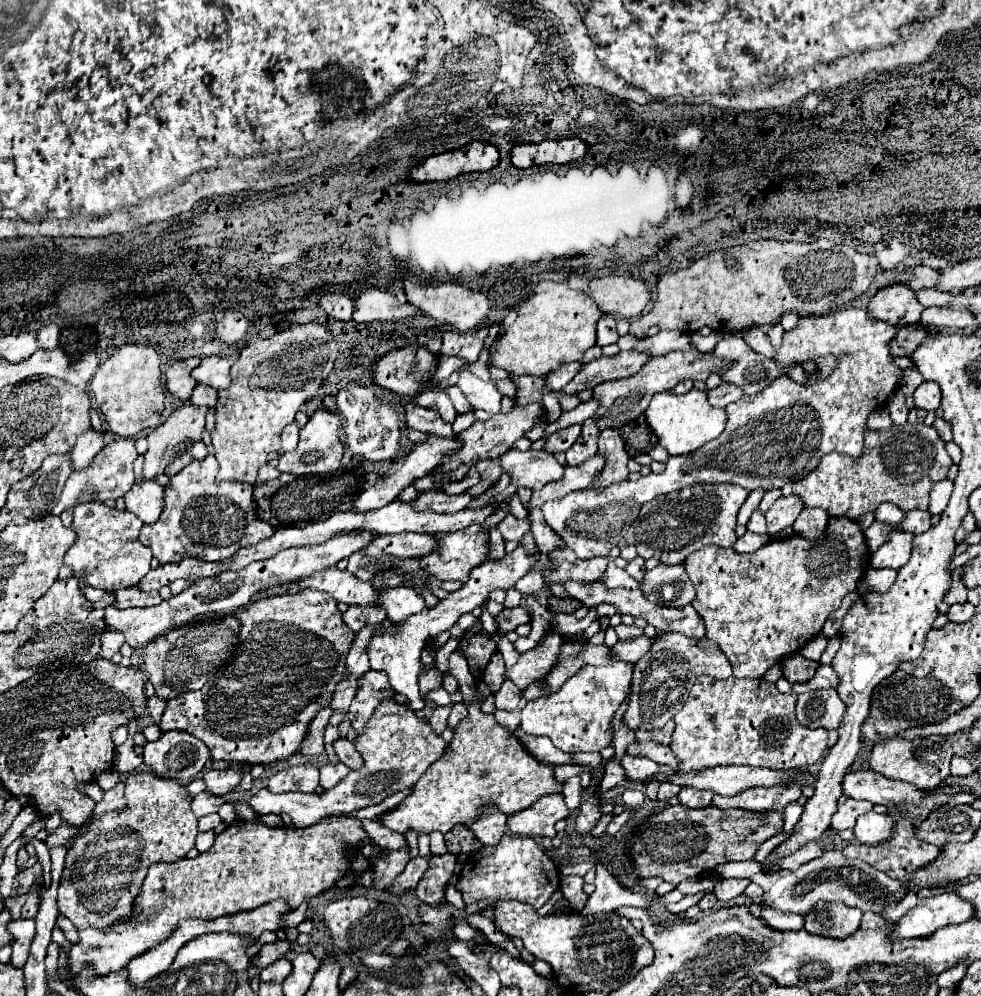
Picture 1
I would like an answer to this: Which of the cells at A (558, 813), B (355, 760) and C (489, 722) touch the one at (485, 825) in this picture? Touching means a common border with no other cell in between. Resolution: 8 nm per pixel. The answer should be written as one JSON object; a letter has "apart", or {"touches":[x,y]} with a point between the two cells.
{"A":{"touches":[506,824]},"B":"apart","C":{"touches":[486,805]}}

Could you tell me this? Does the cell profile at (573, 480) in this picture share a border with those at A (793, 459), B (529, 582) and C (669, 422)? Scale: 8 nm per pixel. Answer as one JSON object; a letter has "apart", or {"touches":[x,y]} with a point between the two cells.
{"A":{"touches":[564,495]},"B":"apart","C":"apart"}

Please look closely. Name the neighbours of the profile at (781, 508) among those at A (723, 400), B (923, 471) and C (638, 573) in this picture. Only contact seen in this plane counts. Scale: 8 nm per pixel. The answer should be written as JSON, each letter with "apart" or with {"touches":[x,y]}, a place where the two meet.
{"A":"apart","B":{"touches":[800,498]},"C":"apart"}

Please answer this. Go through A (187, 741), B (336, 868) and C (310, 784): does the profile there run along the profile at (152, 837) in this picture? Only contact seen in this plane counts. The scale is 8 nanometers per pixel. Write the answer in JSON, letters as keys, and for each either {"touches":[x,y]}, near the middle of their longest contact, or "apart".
{"A":{"touches":[164,777]},"B":{"touches":[136,897]},"C":"apart"}

